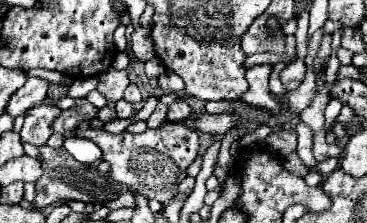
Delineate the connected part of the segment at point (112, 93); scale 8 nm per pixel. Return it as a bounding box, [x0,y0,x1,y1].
[97,68,129,102]

